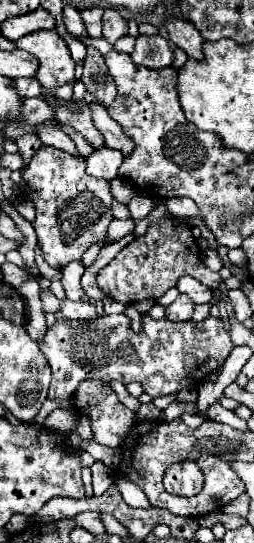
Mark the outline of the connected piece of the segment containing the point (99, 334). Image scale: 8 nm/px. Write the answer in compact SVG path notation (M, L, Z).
M148 313L142 315L142 332L134 334L128 316L102 316L92 322L56 322L46 328L46 334L38 340L50 368L50 400L70 398L78 384L84 380L110 382L118 380L122 384L140 382L144 392L150 396L166 396L180 392L188 386L196 386L204 374L216 372L234 344L220 318L206 318L204 322L170 322L168 318L153 319Z

